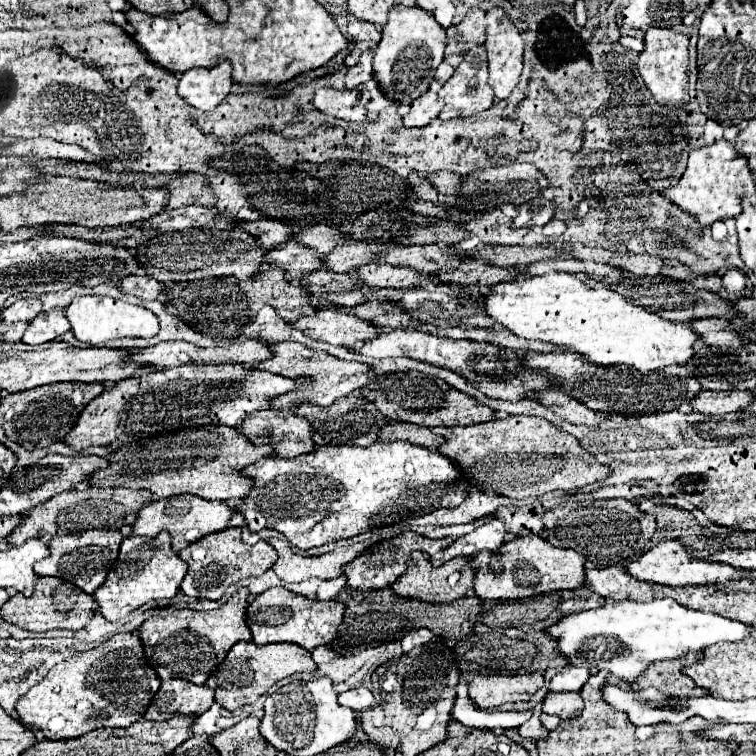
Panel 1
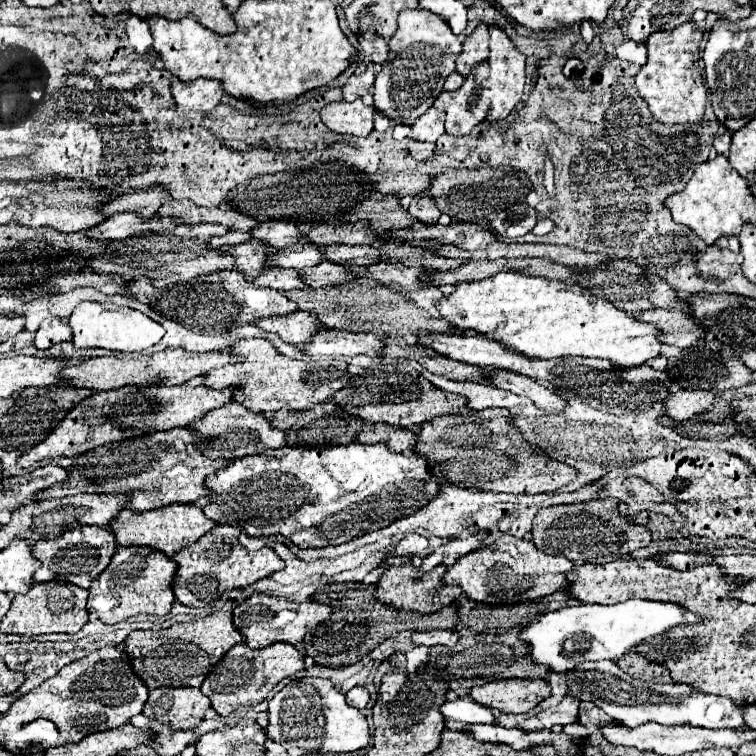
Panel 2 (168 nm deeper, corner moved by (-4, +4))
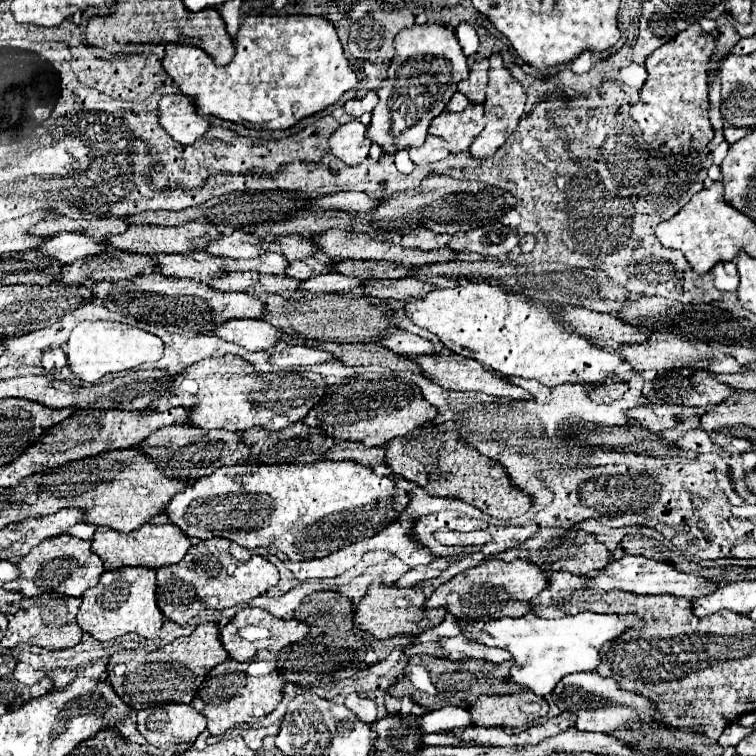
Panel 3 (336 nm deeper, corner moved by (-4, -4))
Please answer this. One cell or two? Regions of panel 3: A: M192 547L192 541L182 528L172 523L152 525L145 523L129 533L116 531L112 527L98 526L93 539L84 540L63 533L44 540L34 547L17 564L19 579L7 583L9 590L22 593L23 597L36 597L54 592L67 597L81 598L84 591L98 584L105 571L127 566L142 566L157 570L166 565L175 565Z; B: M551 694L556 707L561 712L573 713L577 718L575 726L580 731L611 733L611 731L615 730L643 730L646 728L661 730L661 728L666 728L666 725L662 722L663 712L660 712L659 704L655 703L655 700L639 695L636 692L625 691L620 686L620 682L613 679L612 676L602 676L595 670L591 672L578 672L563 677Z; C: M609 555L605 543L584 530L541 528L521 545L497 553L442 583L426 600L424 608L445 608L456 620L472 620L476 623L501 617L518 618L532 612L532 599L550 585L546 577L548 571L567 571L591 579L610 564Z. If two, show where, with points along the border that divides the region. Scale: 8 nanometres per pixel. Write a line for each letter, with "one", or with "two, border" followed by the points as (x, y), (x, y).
A: two, border (91, 541), (90, 546), (99, 556), (105, 570)
B: one
C: two, border (492, 557), (507, 561), (518, 557), (526, 558), (546, 572)

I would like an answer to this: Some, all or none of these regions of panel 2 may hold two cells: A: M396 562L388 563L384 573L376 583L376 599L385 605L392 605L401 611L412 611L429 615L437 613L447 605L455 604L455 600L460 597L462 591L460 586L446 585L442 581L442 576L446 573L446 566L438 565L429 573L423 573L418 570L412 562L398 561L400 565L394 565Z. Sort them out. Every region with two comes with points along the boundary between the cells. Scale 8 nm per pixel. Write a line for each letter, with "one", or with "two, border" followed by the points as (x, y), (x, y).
A: one

